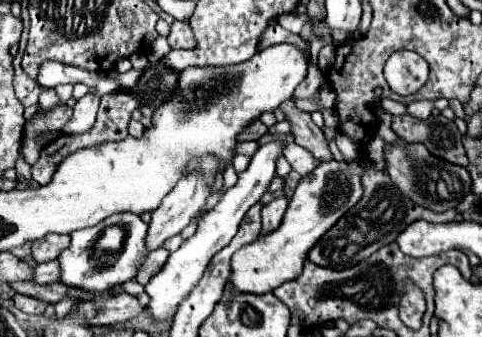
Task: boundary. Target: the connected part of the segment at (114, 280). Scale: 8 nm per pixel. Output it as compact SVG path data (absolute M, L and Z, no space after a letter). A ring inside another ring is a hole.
M118 213L118 215L112 215L112 217L104 219L104 221L100 221L94 227L72 231L70 233L70 237L72 237L70 245L56 259L58 265L60 265L60 279L58 281L64 283L64 285L68 285L68 287L76 287L76 289L90 291L90 293L114 293L114 291L118 291L122 287L122 283L126 283L126 281L130 281L130 279L136 277L142 261L148 255L146 233L148 233L148 225L136 213ZM112 225L118 225L118 227L124 229L124 233L126 233L124 247L122 247L122 253L120 253L120 257L118 257L118 261L114 265L100 265L92 257L92 249L94 249L94 243L98 241L98 237L102 235L102 231L106 227L112 227Z

